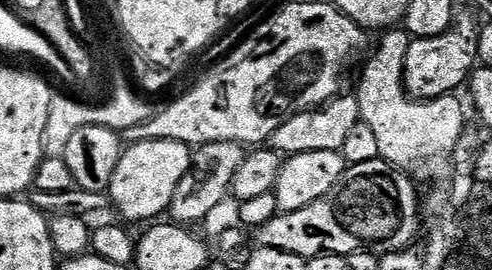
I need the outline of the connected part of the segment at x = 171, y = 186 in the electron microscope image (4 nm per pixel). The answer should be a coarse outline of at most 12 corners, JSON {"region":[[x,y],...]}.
{"region":[[180,140],[127,144],[109,189],[124,221],[168,211],[192,171]]}

